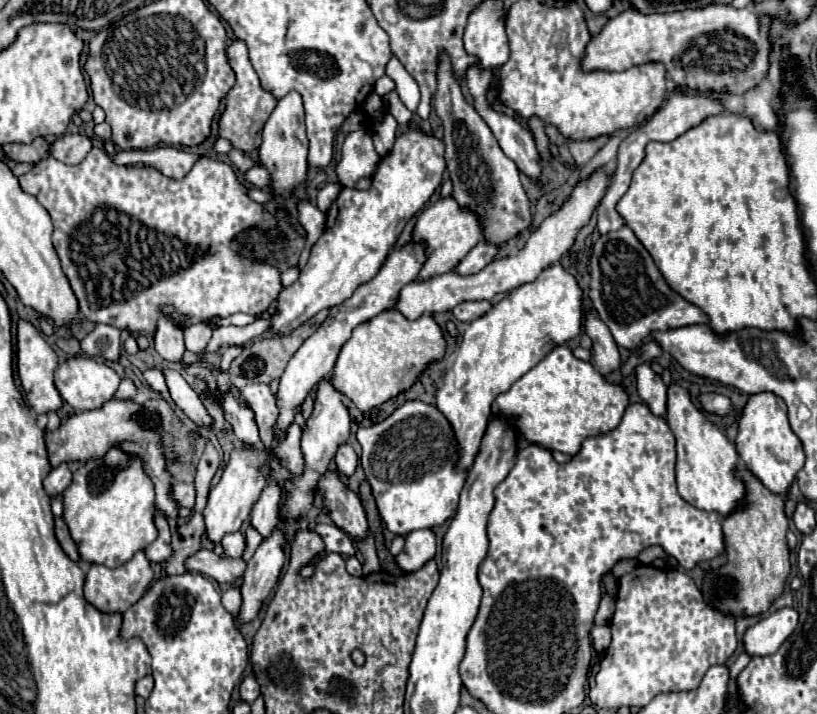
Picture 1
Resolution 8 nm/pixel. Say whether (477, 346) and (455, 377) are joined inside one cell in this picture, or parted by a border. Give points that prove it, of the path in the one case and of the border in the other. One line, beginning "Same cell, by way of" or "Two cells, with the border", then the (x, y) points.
Same cell, by way of (459, 360)

